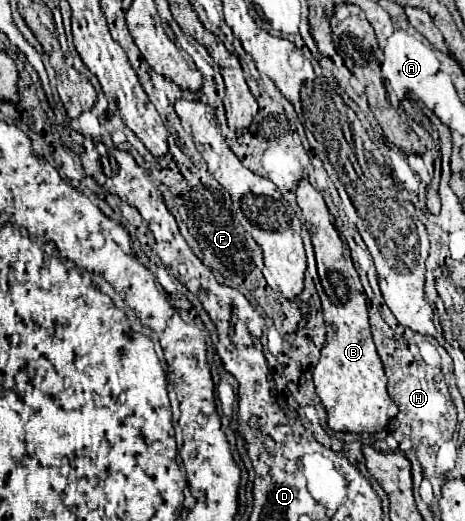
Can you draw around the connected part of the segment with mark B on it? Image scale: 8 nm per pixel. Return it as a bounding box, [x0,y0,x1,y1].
[296,180,398,434]

